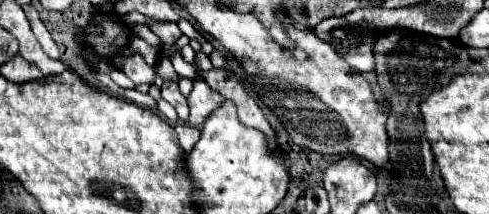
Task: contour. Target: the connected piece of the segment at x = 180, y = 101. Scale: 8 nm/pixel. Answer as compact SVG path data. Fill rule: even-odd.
M164 80L164 84L162 84L160 90L162 90L162 98L168 100L168 102L176 108L178 116L182 116L184 122L186 122L186 120L188 120L188 102L186 102L186 98L180 94L180 90L178 90L178 82Z

